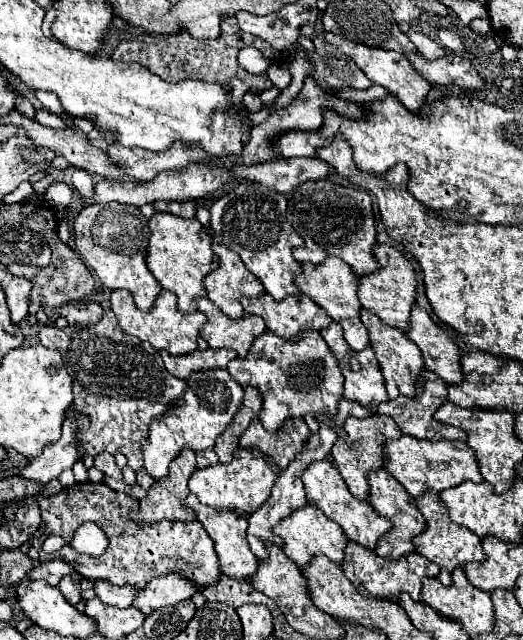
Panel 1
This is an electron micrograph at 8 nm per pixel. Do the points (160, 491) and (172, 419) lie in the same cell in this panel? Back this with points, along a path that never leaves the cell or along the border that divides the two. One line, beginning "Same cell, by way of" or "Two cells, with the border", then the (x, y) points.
Two cells, with the border (155, 480), (160, 480), (167, 477), (170, 463), (178, 456), (178, 453), (182, 452), (182, 449), (190, 448), (193, 449), (195, 452)

